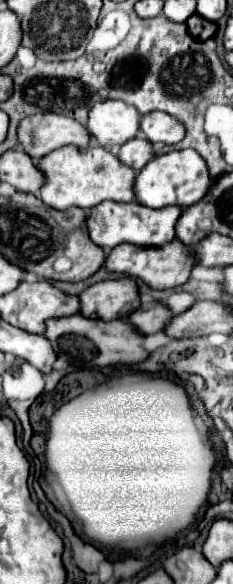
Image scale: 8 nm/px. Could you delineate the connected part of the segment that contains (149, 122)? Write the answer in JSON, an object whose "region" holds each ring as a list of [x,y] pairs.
{"region":[[[148,112],[140,120],[140,132],[148,142],[176,144],[184,138],[184,126],[170,114]]]}

